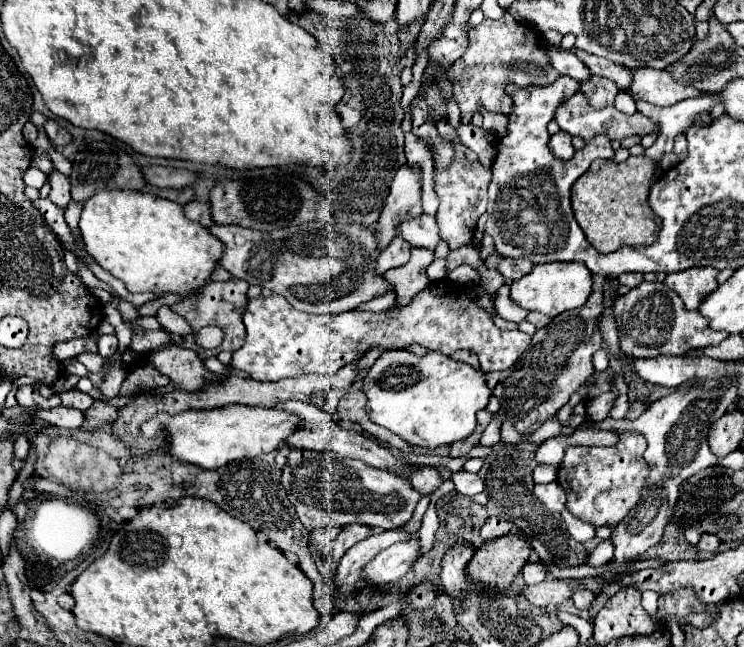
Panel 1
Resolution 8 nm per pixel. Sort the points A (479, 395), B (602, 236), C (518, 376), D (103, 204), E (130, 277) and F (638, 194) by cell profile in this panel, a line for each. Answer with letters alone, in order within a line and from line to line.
A
B F
C
D E

